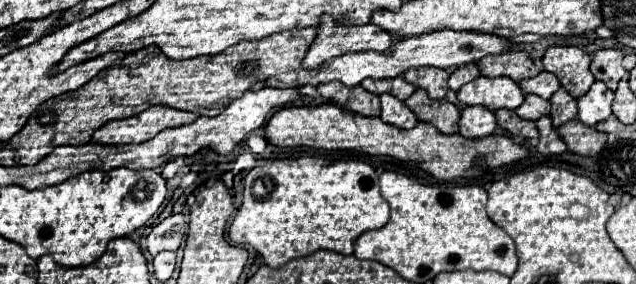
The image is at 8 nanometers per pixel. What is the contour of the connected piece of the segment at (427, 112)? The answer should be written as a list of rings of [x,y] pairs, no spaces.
[[[417,89],[407,101],[407,107],[417,115],[419,121],[425,121],[437,127],[441,133],[457,133],[459,131],[459,109],[449,101],[433,101],[427,91]]]

